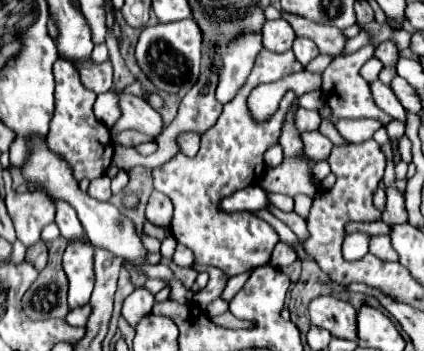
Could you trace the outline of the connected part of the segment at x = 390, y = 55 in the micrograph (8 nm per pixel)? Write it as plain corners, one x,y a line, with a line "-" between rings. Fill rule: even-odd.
391,41
382,42
374,52
374,56
378,58
384,66
395,67
398,60
398,49

